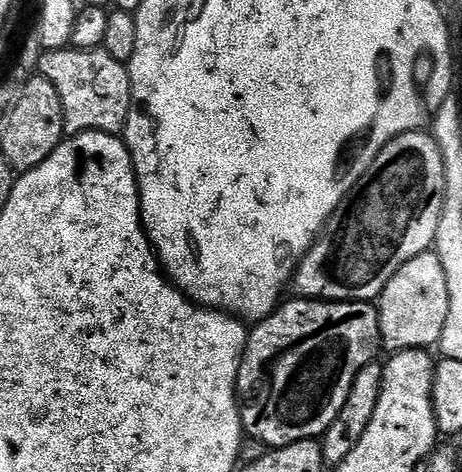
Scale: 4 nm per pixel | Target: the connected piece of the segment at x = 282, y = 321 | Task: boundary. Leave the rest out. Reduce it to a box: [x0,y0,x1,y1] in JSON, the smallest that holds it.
[237,299,382,447]

